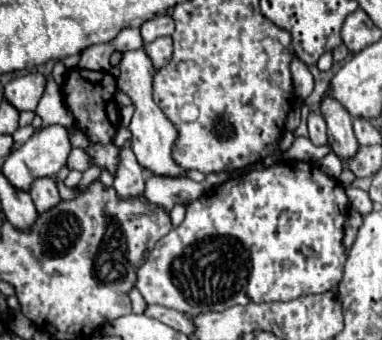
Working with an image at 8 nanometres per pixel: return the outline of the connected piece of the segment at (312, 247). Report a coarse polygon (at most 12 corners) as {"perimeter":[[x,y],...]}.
{"perimeter":[[276,163],[186,205],[138,269],[196,317],[326,293],[344,187]]}

